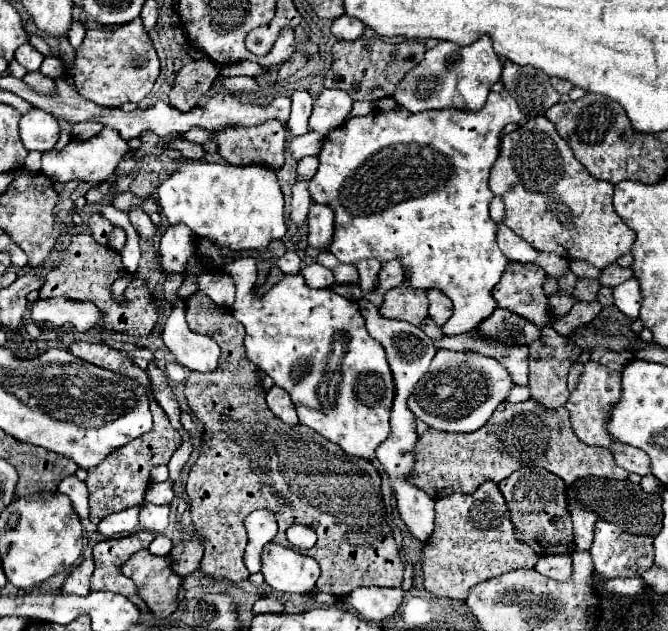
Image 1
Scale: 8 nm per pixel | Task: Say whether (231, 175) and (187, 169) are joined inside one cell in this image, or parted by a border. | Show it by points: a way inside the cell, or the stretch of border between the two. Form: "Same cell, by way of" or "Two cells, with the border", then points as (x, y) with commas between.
Same cell, by way of (224, 174)

